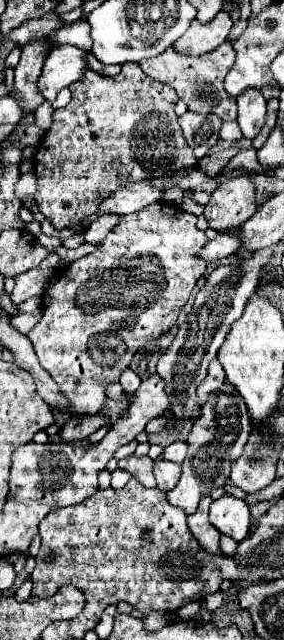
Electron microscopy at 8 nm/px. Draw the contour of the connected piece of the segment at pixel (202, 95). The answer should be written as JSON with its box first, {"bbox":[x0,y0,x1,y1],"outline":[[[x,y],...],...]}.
{"bbox":[140,42,236,120],"outline":[[[224,42],[210,54],[202,56],[182,56],[174,48],[166,48],[162,54],[154,58],[146,58],[140,62],[140,68],[154,80],[164,82],[176,90],[176,94],[188,104],[192,112],[216,114],[222,120],[236,120],[236,98],[230,98],[224,90],[224,76],[228,74],[230,66],[234,64],[234,48],[230,42]]]}

